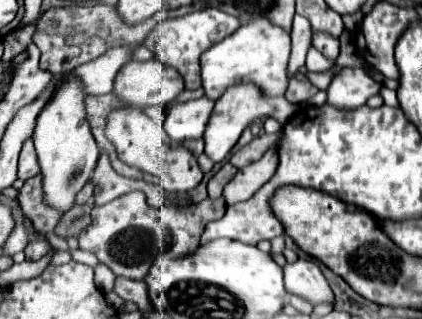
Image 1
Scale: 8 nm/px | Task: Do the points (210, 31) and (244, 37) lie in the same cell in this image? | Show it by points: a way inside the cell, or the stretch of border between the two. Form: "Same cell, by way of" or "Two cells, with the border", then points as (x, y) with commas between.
Two cells, with the border (201, 87), (200, 59), (202, 53), (205, 53), (212, 45), (223, 41), (232, 33), (235, 33), (240, 28), (240, 25), (242, 25), (243, 19)

